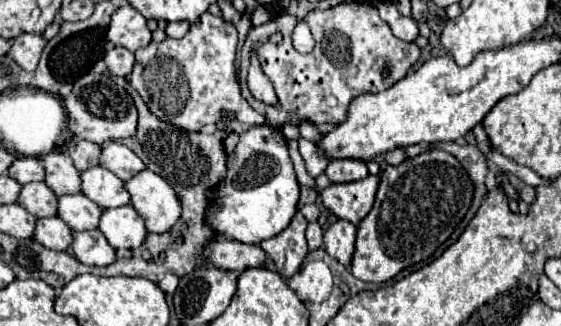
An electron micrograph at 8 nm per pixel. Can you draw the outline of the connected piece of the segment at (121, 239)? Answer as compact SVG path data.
M131 205L105 209L99 221L99 231L115 249L137 249L149 235L143 217Z

